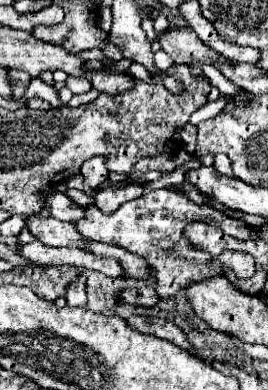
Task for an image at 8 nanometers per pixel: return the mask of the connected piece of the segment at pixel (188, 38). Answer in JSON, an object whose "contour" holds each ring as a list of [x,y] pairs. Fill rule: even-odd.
{"contour":[[[170,28],[166,34],[160,38],[162,50],[176,62],[176,64],[192,64],[192,62],[204,62],[204,64],[218,64],[218,62],[228,62],[220,54],[212,52],[202,40],[196,36],[192,28]]]}

